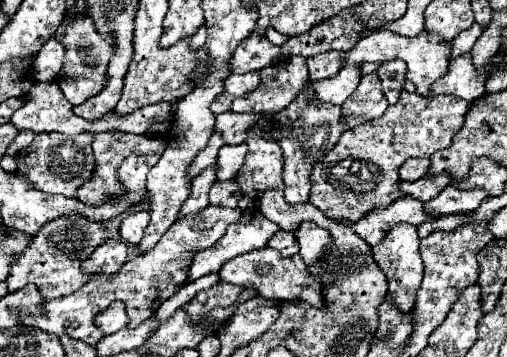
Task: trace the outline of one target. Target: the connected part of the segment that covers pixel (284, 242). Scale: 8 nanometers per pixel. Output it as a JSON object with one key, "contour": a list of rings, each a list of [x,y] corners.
{"contour":[[[278,231],[278,235],[274,235],[268,243],[268,247],[276,249],[282,257],[290,257],[290,255],[296,255],[298,253],[298,241],[294,237],[294,233],[290,231]]]}

